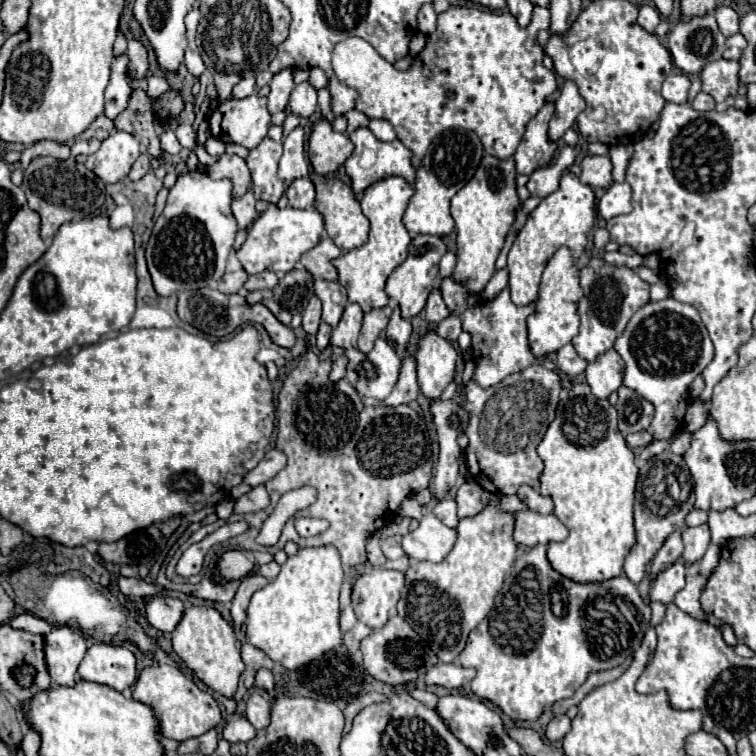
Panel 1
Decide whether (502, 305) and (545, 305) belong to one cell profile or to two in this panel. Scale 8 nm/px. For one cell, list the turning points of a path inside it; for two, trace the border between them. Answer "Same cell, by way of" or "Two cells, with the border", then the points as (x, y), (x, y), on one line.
Two cells, with the border (536, 301), (536, 309), (533, 309), (532, 314), (527, 319), (529, 347), (536, 356), (545, 357)

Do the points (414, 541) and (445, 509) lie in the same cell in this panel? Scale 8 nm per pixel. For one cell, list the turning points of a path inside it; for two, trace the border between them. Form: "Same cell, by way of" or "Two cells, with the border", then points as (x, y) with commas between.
Two cells, with the border (429, 511), (431, 513), (434, 513), (434, 516), (440, 518), (440, 520), (442, 520), (442, 522), (444, 522), (446, 526), (457, 528)

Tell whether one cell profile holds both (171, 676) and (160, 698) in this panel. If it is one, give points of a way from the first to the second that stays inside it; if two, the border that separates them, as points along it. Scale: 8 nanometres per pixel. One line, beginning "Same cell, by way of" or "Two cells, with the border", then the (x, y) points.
Same cell, by way of (166, 687)

